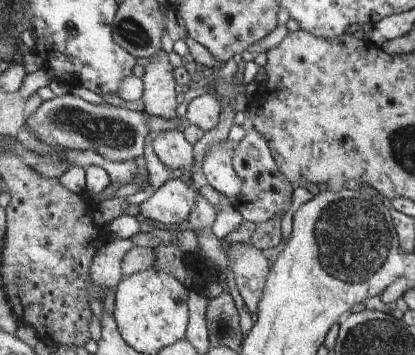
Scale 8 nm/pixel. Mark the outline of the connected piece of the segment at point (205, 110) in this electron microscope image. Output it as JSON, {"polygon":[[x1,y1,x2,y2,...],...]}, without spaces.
{"polygon":[[204,93,192,98,184,117,190,124,195,124,202,130,210,132,219,123,221,111,220,100,214,94]]}

